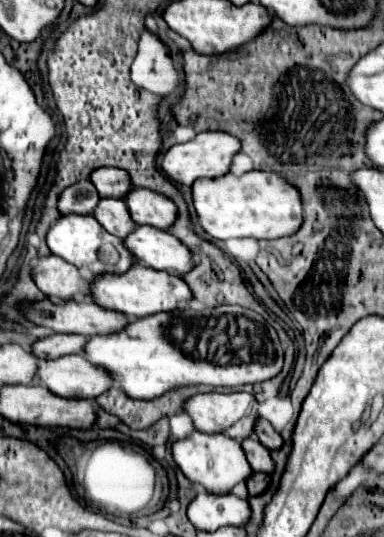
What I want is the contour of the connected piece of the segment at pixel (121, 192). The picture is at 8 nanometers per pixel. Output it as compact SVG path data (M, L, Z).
M118 167L96 169L90 175L90 179L96 185L100 197L118 197L118 199L124 199L124 195L128 195L128 189L132 189L132 181L130 181L128 171L122 171Z

